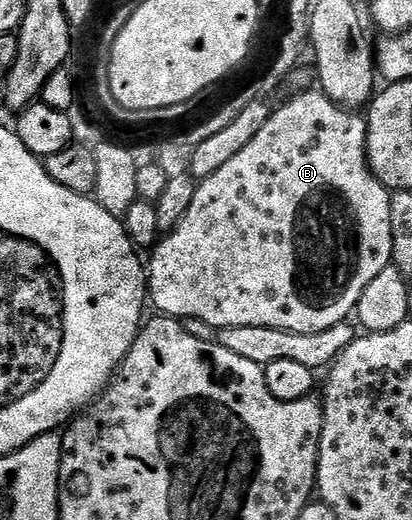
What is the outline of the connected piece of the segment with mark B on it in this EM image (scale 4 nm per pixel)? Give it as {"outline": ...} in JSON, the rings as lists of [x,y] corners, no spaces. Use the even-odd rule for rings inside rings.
{"outline":[[[308,91],[297,92],[300,94],[297,97],[290,98],[281,109],[279,107],[273,108],[266,127],[262,127],[262,131],[258,131],[258,135],[254,135],[254,139],[250,139],[250,143],[246,143],[246,147],[242,147],[242,151],[238,151],[238,155],[234,155],[234,159],[230,159],[230,163],[226,163],[223,167],[218,167],[218,171],[214,171],[214,175],[210,175],[206,180],[197,184],[194,203],[190,203],[190,211],[186,211],[186,215],[182,215],[182,223],[178,223],[178,227],[174,227],[170,233],[163,234],[157,240],[150,253],[152,262],[149,260],[146,265],[146,276],[148,278],[148,297],[150,298],[151,304],[153,301],[160,308],[157,310],[163,316],[175,317],[177,319],[193,317],[202,323],[206,323],[213,330],[225,329],[226,327],[274,327],[282,331],[298,331],[299,333],[326,331],[338,323],[348,321],[353,316],[358,299],[362,299],[362,291],[366,291],[366,287],[370,287],[370,282],[378,275],[378,271],[382,271],[387,265],[392,264],[390,231],[390,201],[392,193],[372,174],[372,170],[368,168],[367,120],[359,112],[345,109],[343,105],[335,105],[323,91],[315,91],[316,93],[304,92]]]}

